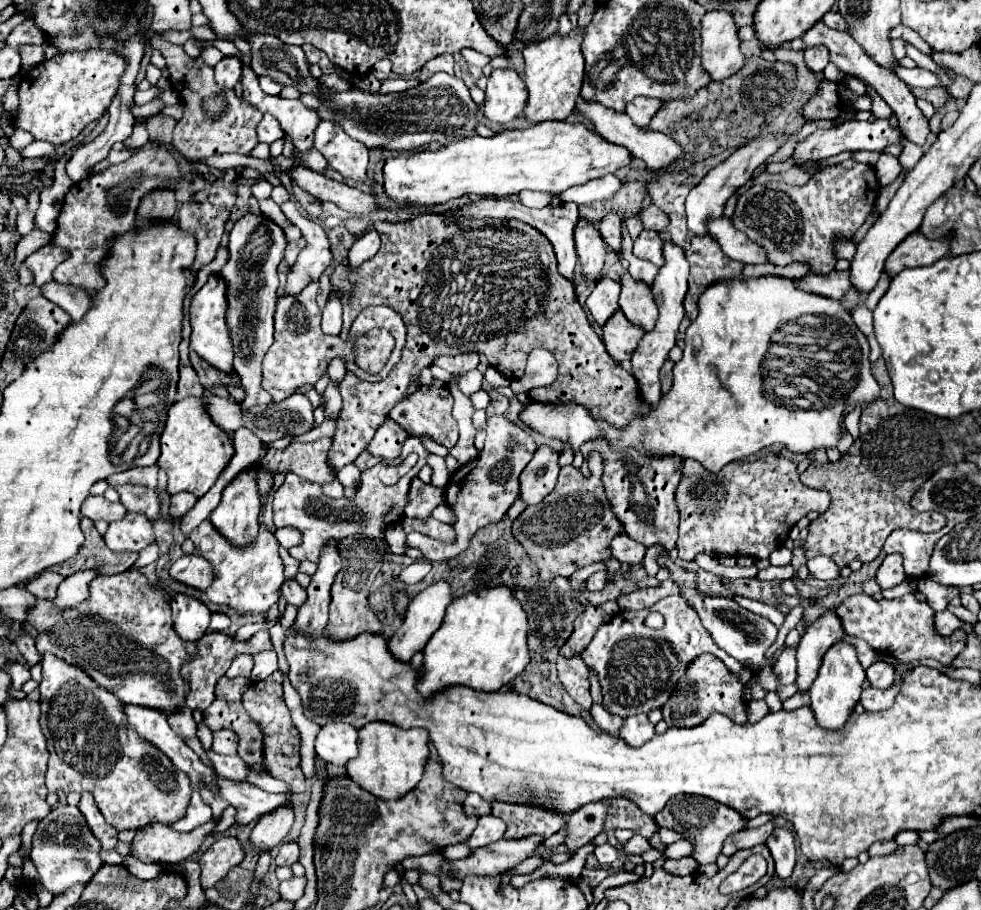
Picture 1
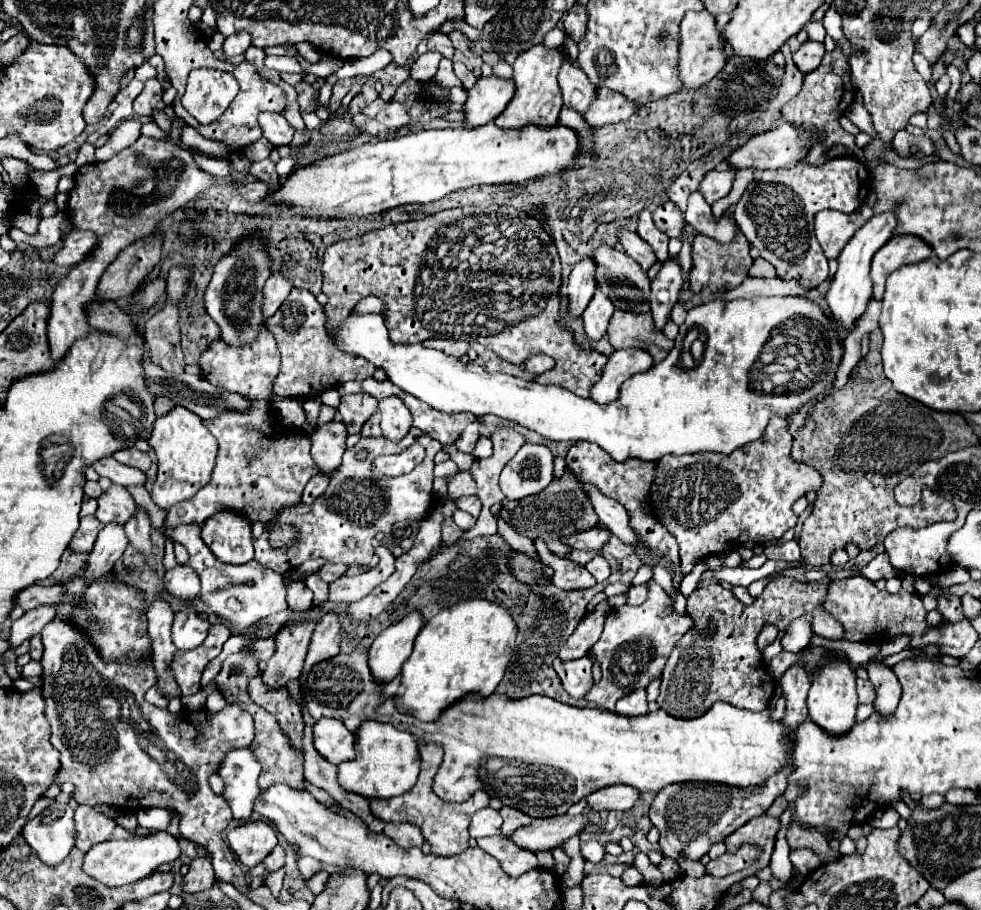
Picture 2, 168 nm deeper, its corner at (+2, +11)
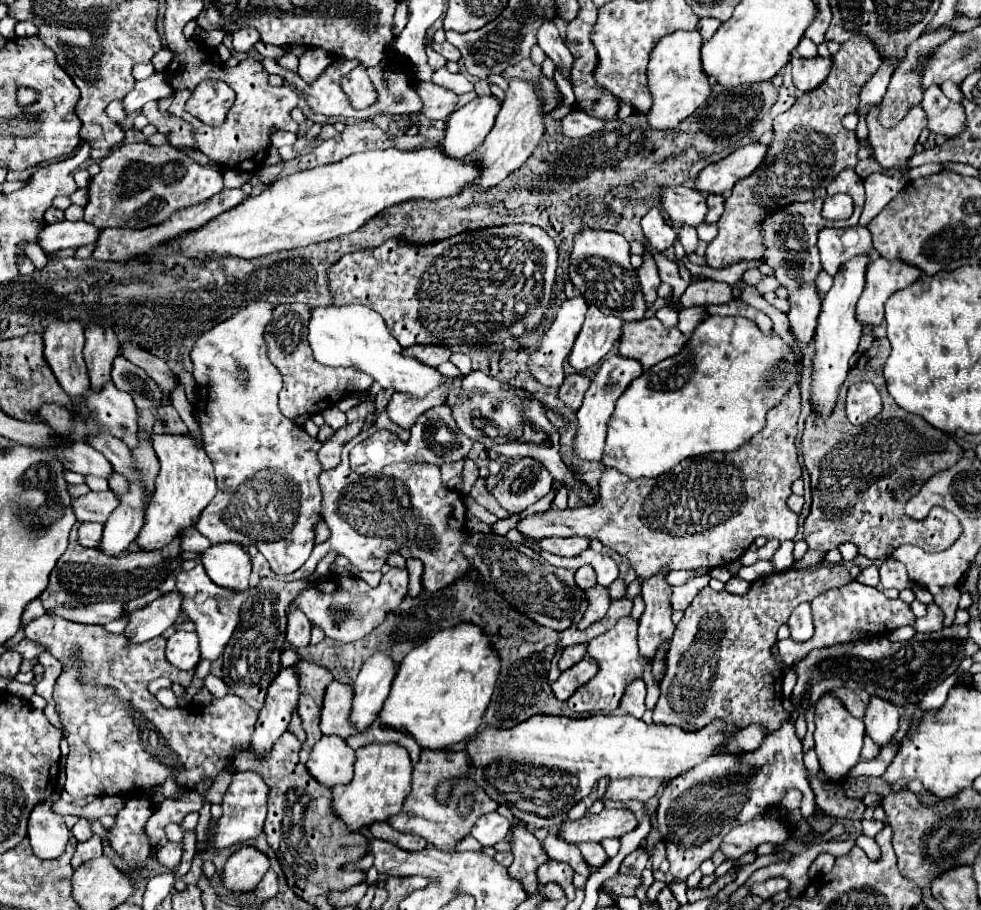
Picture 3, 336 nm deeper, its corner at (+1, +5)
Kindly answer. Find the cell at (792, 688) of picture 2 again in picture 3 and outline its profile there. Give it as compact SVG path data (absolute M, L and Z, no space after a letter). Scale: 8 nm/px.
M791 721L783 723L775 735L767 735L761 747L751 753L711 755L687 773L671 779L665 785L657 807L659 833L663 835L667 859L671 863L667 873L669 879L663 883L669 885L673 881L685 881L705 859L711 859L729 829L747 823L759 811L767 811L777 805L789 789L799 789L803 793L801 815L803 819L811 817L815 813L815 795L805 779L803 747Z

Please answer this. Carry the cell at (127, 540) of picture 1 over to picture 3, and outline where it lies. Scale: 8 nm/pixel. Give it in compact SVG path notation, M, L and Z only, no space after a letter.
M89 491L87 495L71 499L71 507L77 521L81 523L87 523L87 521L105 523L111 511L117 507L117 497L113 491L101 491L101 493Z

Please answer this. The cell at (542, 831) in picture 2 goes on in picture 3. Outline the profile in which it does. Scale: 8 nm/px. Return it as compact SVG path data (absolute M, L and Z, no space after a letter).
M603 809L599 815L585 815L579 821L567 821L563 823L561 837L567 843L585 843L595 841L599 843L605 837L623 837L625 833L633 831L637 827L635 813L629 809Z

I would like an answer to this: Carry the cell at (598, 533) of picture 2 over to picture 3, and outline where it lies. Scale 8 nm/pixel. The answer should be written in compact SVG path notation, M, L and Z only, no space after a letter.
M547 537L547 539L539 539L537 545L539 549L561 555L561 557L575 557L589 547L589 539L587 537L567 537L567 539Z

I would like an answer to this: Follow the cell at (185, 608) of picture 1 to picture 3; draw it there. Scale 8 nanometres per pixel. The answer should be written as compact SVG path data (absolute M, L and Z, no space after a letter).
M175 631L165 645L165 659L183 671L191 671L199 663L199 639L195 639L195 633L187 631Z

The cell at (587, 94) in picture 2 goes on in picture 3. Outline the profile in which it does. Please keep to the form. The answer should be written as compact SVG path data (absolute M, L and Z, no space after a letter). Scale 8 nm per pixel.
M543 21L537 31L537 45L545 51L547 57L551 57L563 71L563 75L569 77L571 71L571 53L567 51L565 41L561 39L557 27L553 21Z

